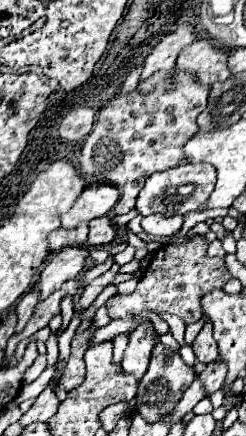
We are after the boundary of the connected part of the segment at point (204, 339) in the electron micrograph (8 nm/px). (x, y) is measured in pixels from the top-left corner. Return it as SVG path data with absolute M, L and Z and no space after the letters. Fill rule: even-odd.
M206 322L204 328L198 332L196 340L192 342L192 350L196 354L196 358L204 364L210 364L214 360L218 360L218 350L216 350L216 340L212 338L212 324Z

